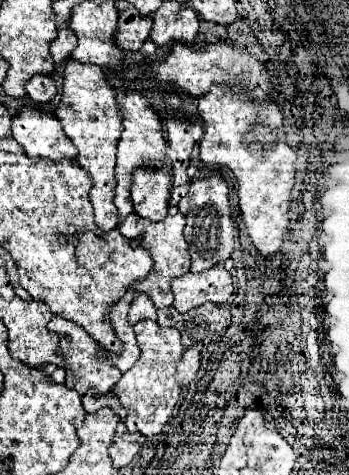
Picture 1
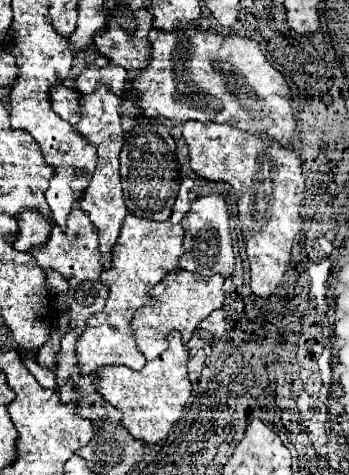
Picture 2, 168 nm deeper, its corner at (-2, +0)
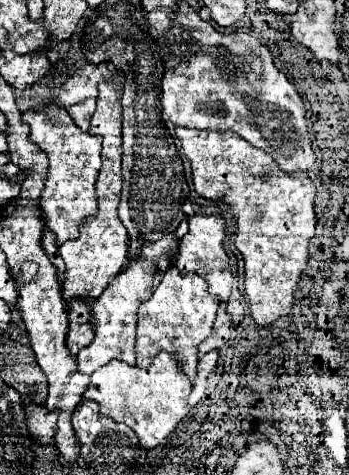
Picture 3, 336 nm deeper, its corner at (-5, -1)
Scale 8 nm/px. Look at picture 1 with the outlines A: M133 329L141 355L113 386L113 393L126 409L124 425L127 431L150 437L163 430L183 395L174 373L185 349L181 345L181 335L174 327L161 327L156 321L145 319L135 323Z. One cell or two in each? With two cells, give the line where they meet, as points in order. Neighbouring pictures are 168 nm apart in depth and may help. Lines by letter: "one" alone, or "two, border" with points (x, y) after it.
A: one

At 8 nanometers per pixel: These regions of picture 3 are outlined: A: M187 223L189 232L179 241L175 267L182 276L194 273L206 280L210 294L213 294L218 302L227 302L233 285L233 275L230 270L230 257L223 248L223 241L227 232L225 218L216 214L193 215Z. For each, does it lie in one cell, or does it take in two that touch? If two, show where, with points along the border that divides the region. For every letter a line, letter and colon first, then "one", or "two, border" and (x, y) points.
A: one

